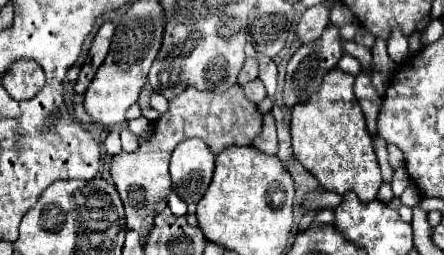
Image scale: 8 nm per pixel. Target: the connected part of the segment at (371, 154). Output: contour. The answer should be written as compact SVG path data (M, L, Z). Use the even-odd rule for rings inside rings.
M339 68L325 74L319 92L291 112L291 144L295 158L309 170L325 190L345 194L353 190L363 202L377 198L381 168L367 132L365 114L353 92L355 76Z

